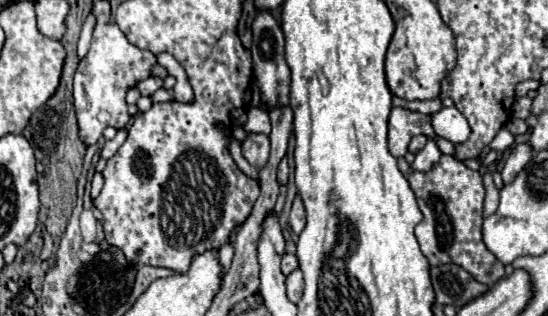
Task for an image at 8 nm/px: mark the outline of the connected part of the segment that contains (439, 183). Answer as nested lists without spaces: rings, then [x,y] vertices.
[[[444,154],[432,170],[428,172],[412,170],[408,174],[408,182],[416,194],[420,212],[424,214],[424,220],[416,226],[416,238],[430,266],[454,262],[486,286],[498,282],[504,276],[504,264],[500,264],[500,260],[496,260],[496,256],[488,252],[482,240],[482,220],[484,220],[482,212],[486,188],[480,172],[466,168],[454,156]]]

